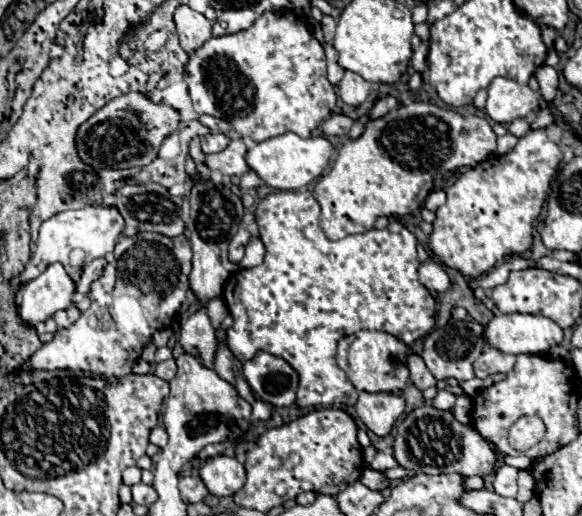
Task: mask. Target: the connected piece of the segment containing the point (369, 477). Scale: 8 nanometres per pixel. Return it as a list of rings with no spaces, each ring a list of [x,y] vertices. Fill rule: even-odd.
[[[366,468],[366,470],[362,472],[360,482],[362,482],[364,486],[368,486],[370,490],[384,490],[384,488],[390,486],[390,482],[384,478],[382,472],[376,472],[376,470],[370,470],[370,468]]]

